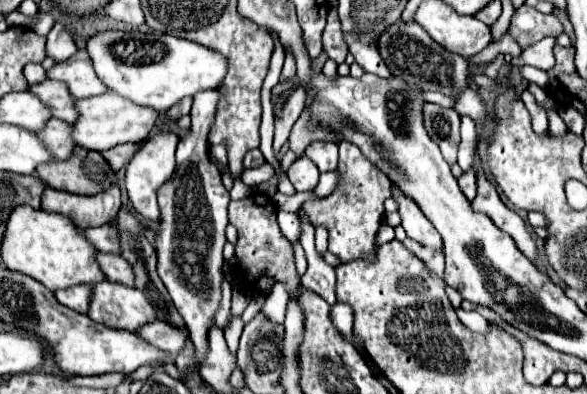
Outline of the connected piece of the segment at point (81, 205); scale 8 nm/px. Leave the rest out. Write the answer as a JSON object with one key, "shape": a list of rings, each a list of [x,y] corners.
{"shape":[[[114,185],[104,193],[86,197],[44,187],[42,209],[70,217],[80,229],[100,227],[116,217],[116,211],[120,209],[120,189]]]}

